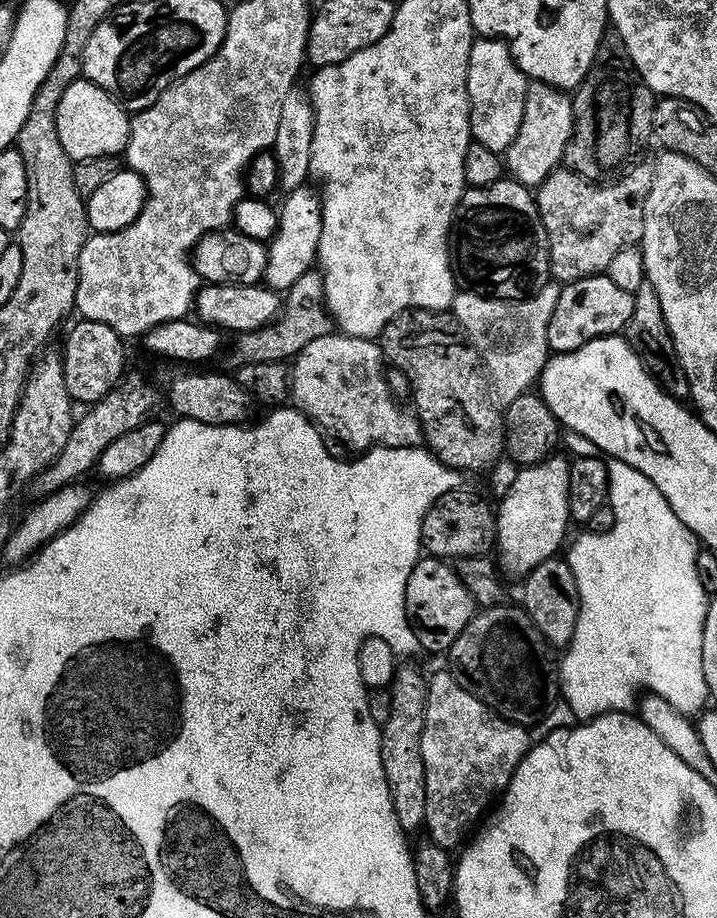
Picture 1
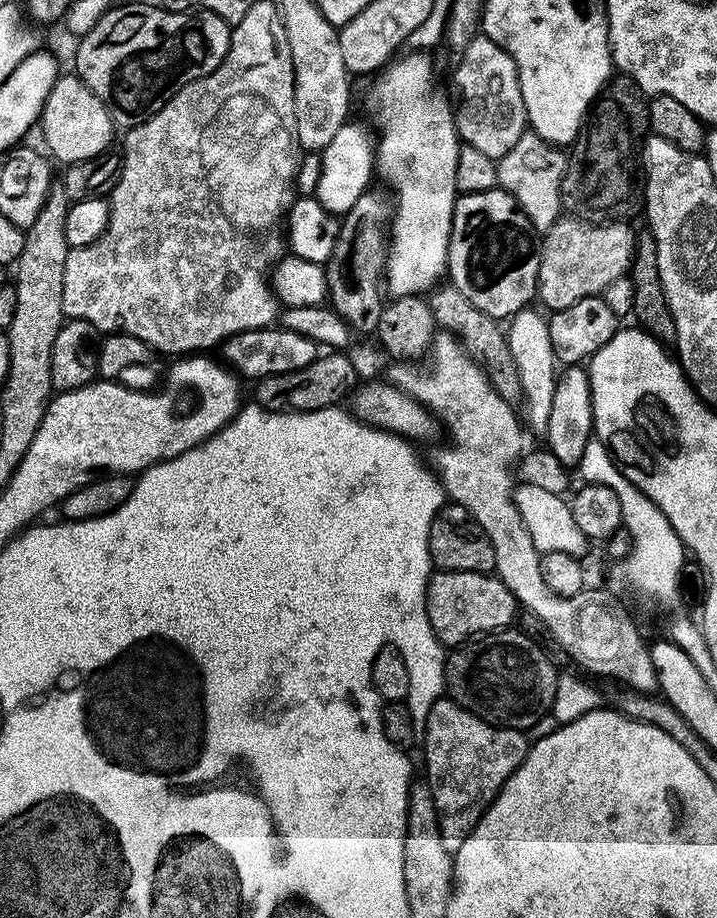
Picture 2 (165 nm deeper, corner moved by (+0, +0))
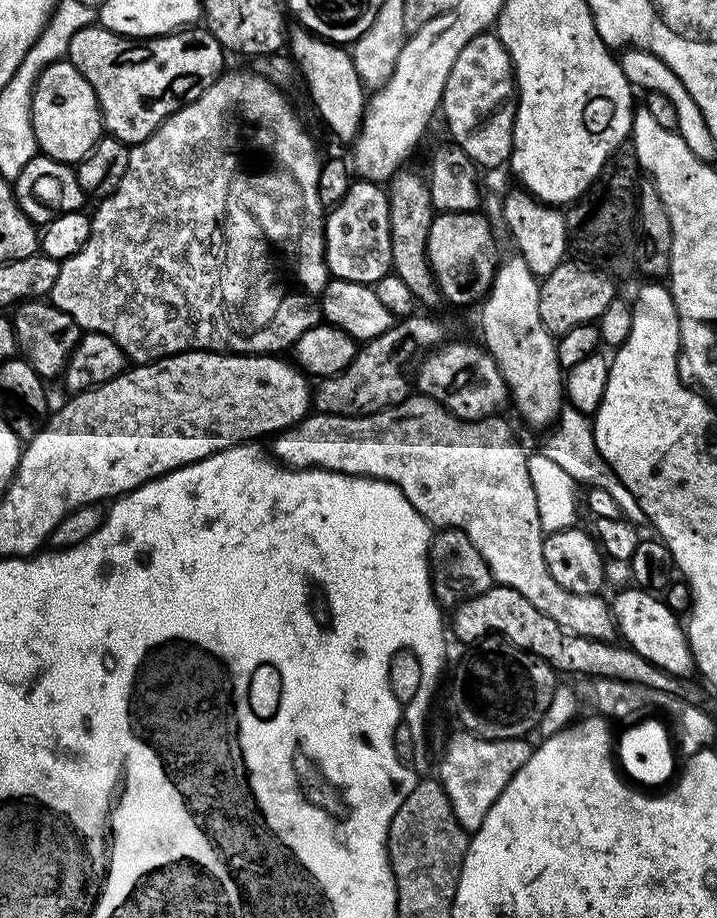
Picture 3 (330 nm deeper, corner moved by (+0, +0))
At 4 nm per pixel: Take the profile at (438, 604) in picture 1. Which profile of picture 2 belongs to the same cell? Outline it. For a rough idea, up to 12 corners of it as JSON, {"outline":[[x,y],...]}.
{"outline":[[436,570],[424,613],[441,645],[511,628],[495,574]]}

